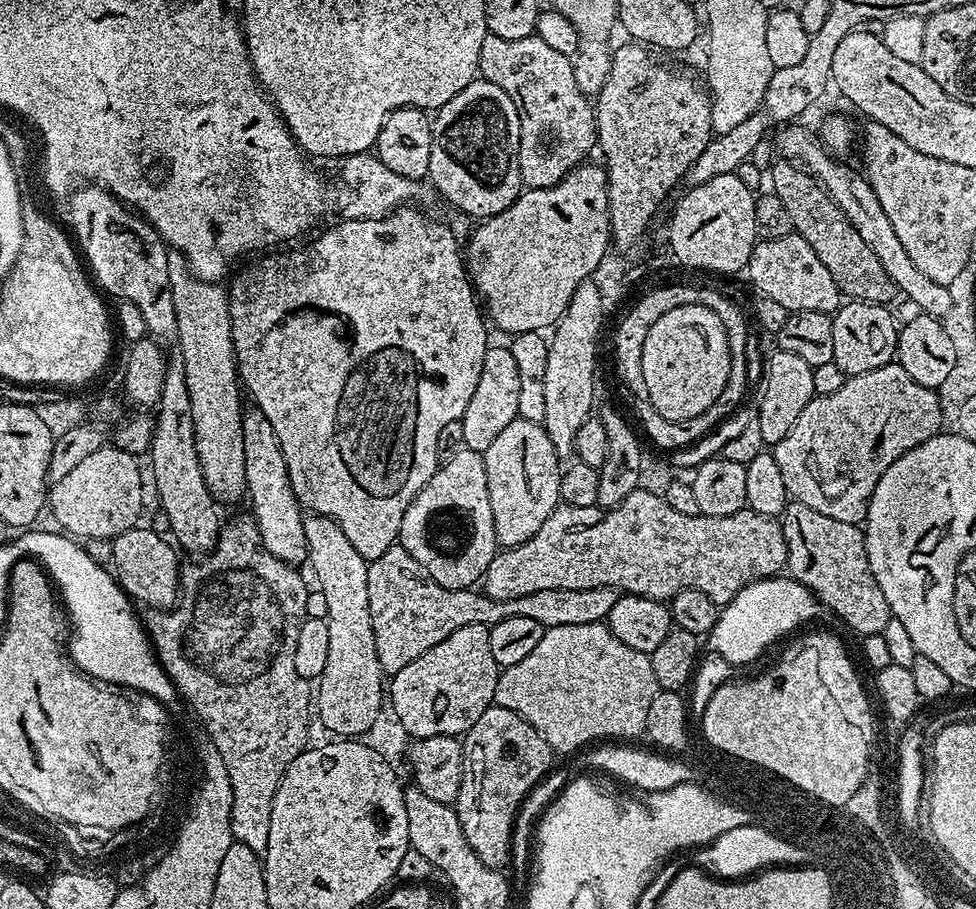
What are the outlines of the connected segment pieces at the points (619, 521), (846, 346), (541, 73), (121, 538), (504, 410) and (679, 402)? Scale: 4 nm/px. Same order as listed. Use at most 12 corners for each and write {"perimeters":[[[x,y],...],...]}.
{"perimeters":[[[641,486],[561,503],[484,595],[614,588],[730,603],[785,571],[779,519],[678,514]],[[849,299],[832,316],[845,377],[893,363],[893,309]],[[540,34],[482,38],[479,75],[501,90],[572,84],[573,61]],[[155,527],[113,536],[110,568],[137,605],[176,602],[177,549]],[[511,347],[486,350],[462,422],[484,453],[518,419]],[[712,308],[662,314],[642,346],[646,400],[702,414],[730,378]]]}

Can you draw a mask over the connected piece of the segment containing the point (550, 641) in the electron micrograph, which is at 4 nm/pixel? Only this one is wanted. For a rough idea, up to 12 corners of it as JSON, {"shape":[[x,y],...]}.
{"shape":[[607,623],[554,626],[503,669],[495,707],[553,753],[638,737],[649,653]]}

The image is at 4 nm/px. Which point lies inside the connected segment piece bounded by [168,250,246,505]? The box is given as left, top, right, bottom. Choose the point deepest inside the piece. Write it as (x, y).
(202, 324)

